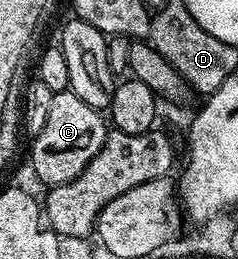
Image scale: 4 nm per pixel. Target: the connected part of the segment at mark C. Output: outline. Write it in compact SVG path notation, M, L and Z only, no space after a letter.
M71 88L53 94L50 100L50 112L46 116L46 125L42 128L42 132L38 132L31 139L32 170L36 173L37 180L45 182L45 187L51 188L64 185L79 177L81 172L87 168L87 165L94 160L96 153L103 148L104 139L109 131L105 115L99 110L90 108L90 104L86 104L86 100L78 97Z

